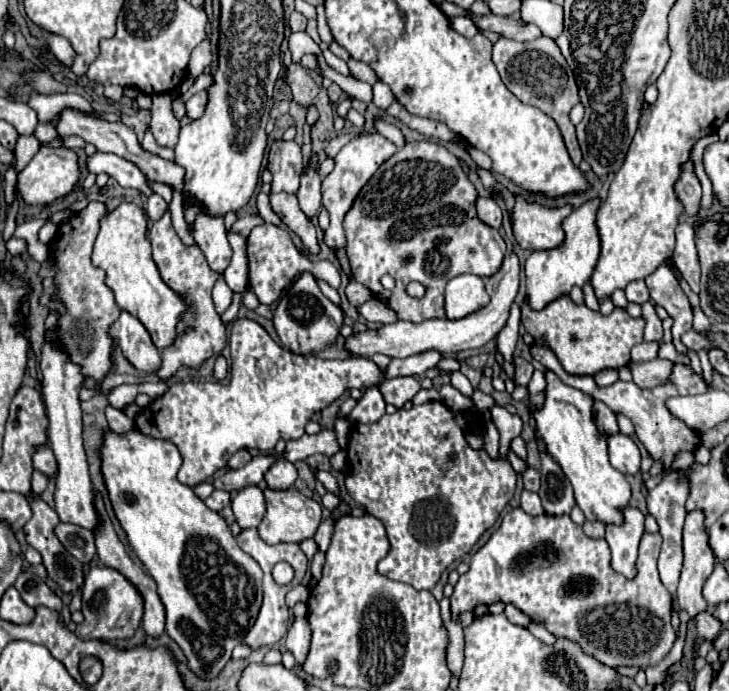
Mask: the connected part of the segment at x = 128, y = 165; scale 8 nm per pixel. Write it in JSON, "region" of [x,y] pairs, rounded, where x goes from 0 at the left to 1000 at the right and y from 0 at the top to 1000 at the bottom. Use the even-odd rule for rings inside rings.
{"region":[[[128,223],[119,229],[119,243],[122,249],[128,252],[139,252],[139,249],[147,249],[152,258],[158,258],[166,269],[177,269],[177,272],[185,272],[196,281],[207,281],[207,272],[199,260],[199,252],[177,232],[166,229],[166,226],[158,226],[158,223]]]}

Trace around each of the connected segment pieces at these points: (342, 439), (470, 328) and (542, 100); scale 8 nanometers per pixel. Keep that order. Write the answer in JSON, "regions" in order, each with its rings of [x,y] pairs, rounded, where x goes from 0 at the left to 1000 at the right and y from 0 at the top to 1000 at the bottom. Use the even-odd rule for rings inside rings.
{"regions":[[[[462,608],[460,611],[460,625],[462,625],[462,637],[465,637],[465,645],[473,651],[473,645],[476,645],[476,640],[479,640],[479,625],[481,625],[481,619],[476,619],[479,616],[479,611],[476,608]]],[[[701,365],[693,376],[690,376],[690,385],[684,391],[684,397],[676,397],[665,405],[665,417],[674,428],[674,437],[632,460],[632,463],[583,463],[578,469],[567,469],[567,466],[553,466],[553,463],[545,463],[539,469],[528,469],[523,472],[520,478],[503,478],[503,480],[492,480],[492,483],[484,483],[481,489],[476,489],[476,507],[481,512],[490,512],[490,515],[501,515],[501,518],[509,518],[514,509],[523,509],[534,518],[558,518],[558,515],[569,515],[569,512],[578,512],[578,509],[586,509],[586,507],[599,507],[602,512],[613,515],[613,512],[624,512],[624,509],[632,509],[632,507],[646,507],[646,504],[663,504],[671,492],[676,492],[687,475],[695,469],[695,460],[698,460],[698,449],[701,449],[701,440],[709,428],[709,417],[712,417],[712,373]]],[[[739,52],[737,58],[728,61],[709,61],[698,55],[684,55],[676,64],[676,93],[682,96],[682,104],[687,107],[693,124],[717,148],[726,153],[737,153],[745,159],[750,168],[756,168],[775,203],[775,211],[781,217],[781,226],[789,240],[797,234],[797,214],[791,208],[789,197],[789,182],[781,174],[781,159],[794,148],[791,139],[791,119],[786,110],[786,101],[778,96],[767,67],[761,58],[750,52]]]]}

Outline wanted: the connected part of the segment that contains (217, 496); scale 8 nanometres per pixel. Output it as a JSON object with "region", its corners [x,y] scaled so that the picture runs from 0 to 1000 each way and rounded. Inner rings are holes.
{"region":[[[298,709],[281,724],[281,732],[295,738],[295,741],[303,741],[311,729],[314,729],[314,715],[311,712],[298,712]]]}

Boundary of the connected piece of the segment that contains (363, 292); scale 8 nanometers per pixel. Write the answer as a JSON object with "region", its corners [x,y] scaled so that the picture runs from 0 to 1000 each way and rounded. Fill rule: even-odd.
{"region":[[[479,405],[479,411],[473,414],[473,428],[484,443],[492,443],[492,440],[498,440],[509,431],[509,423],[498,411],[492,411],[487,405]]]}

